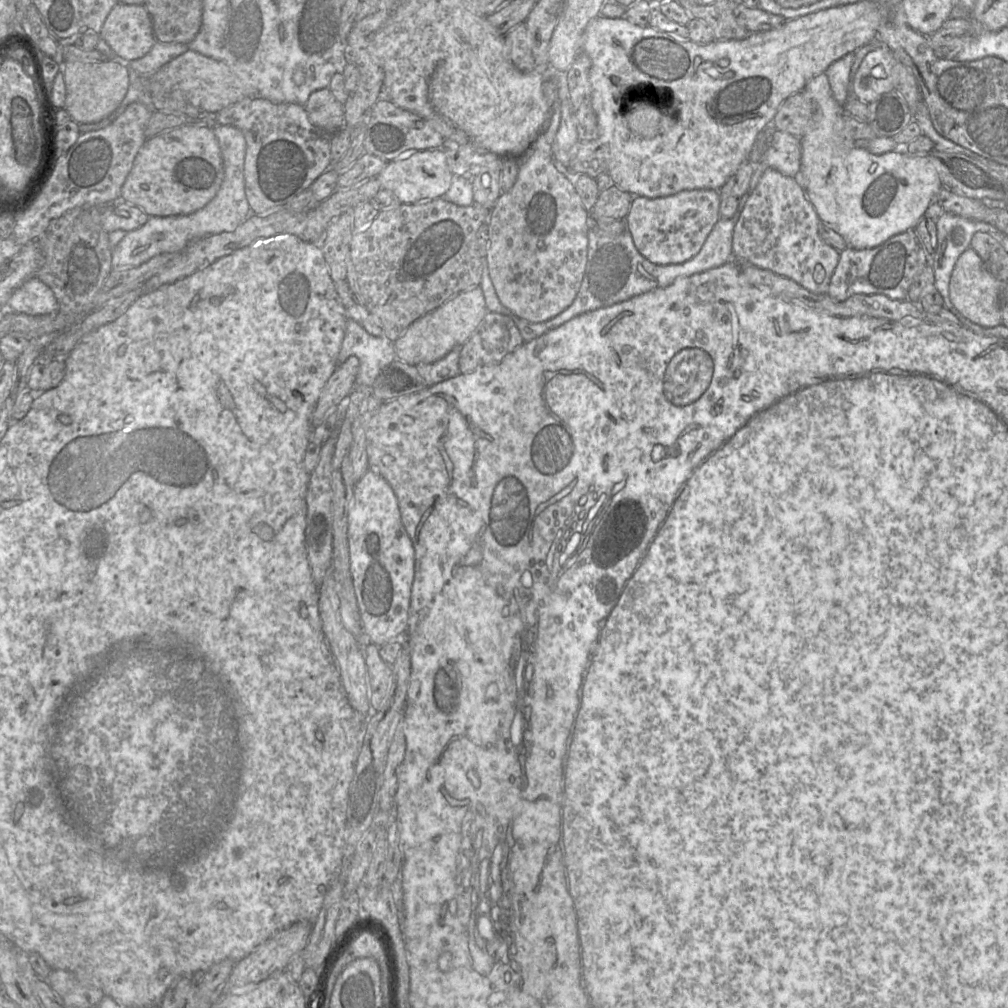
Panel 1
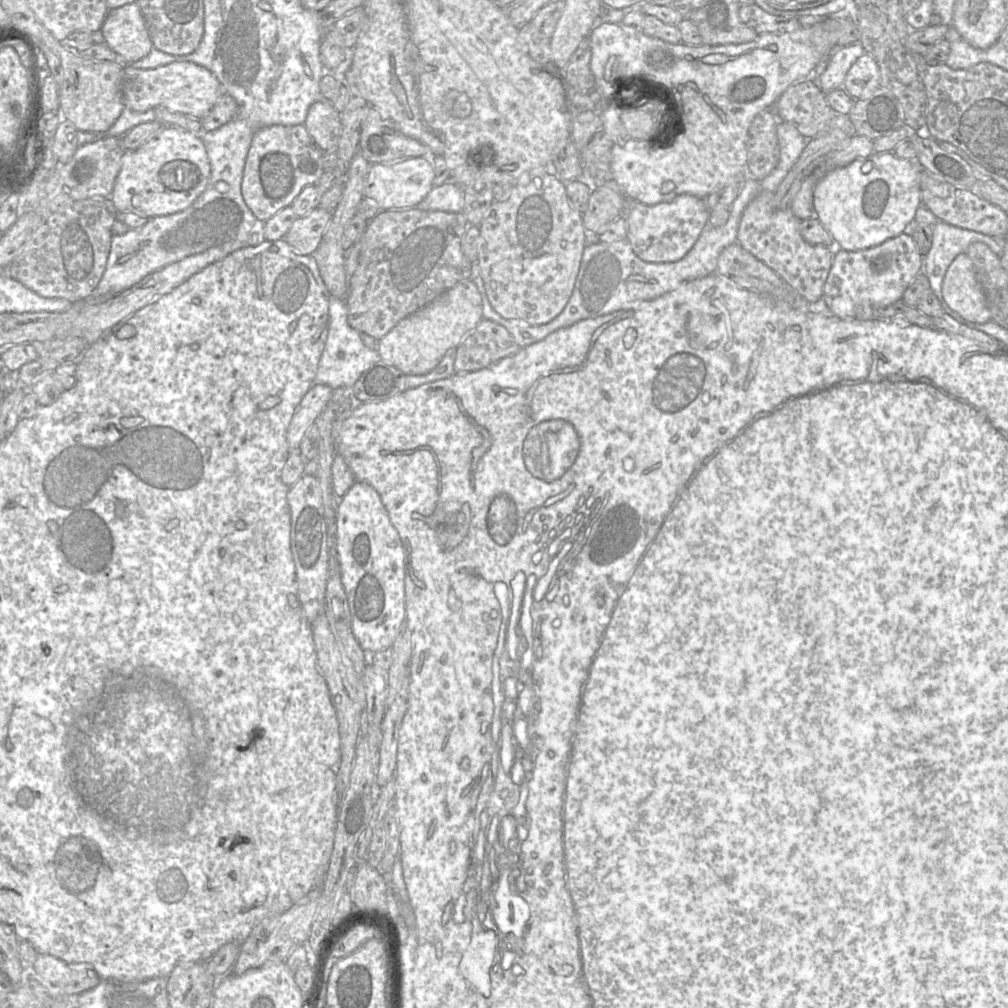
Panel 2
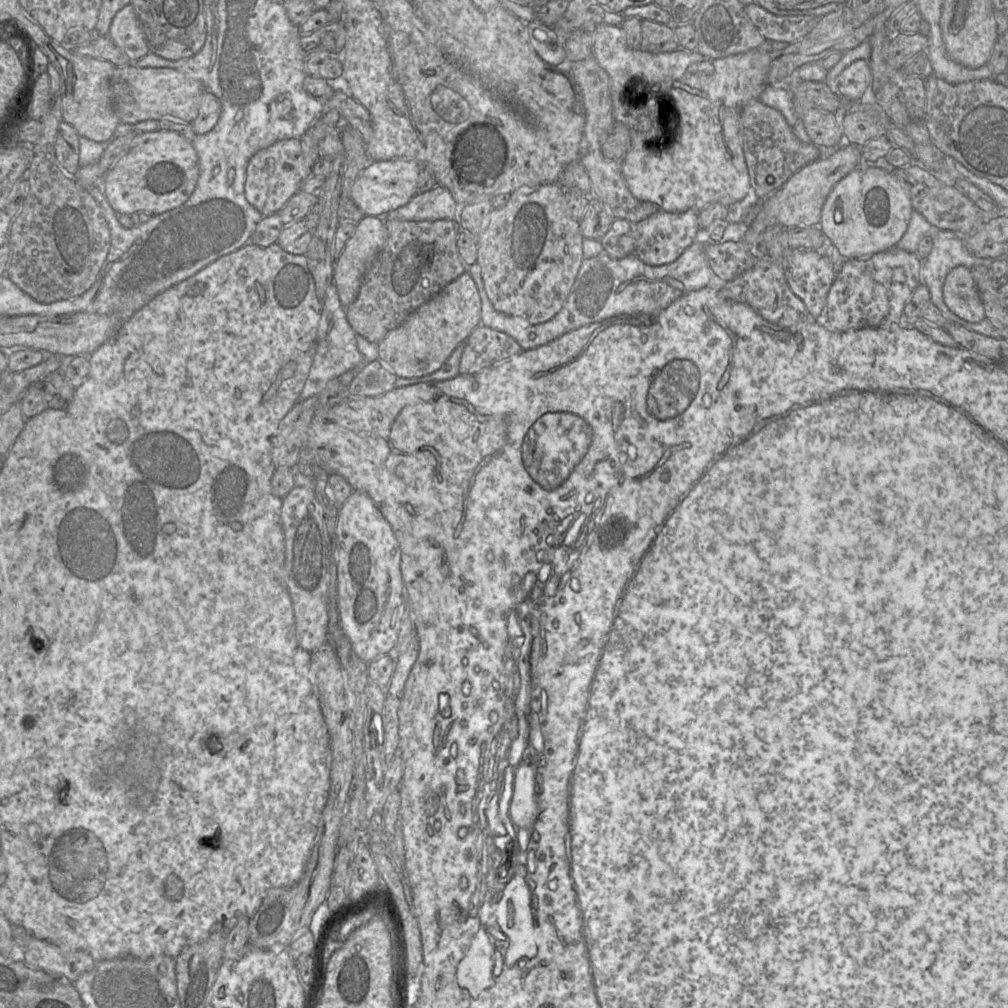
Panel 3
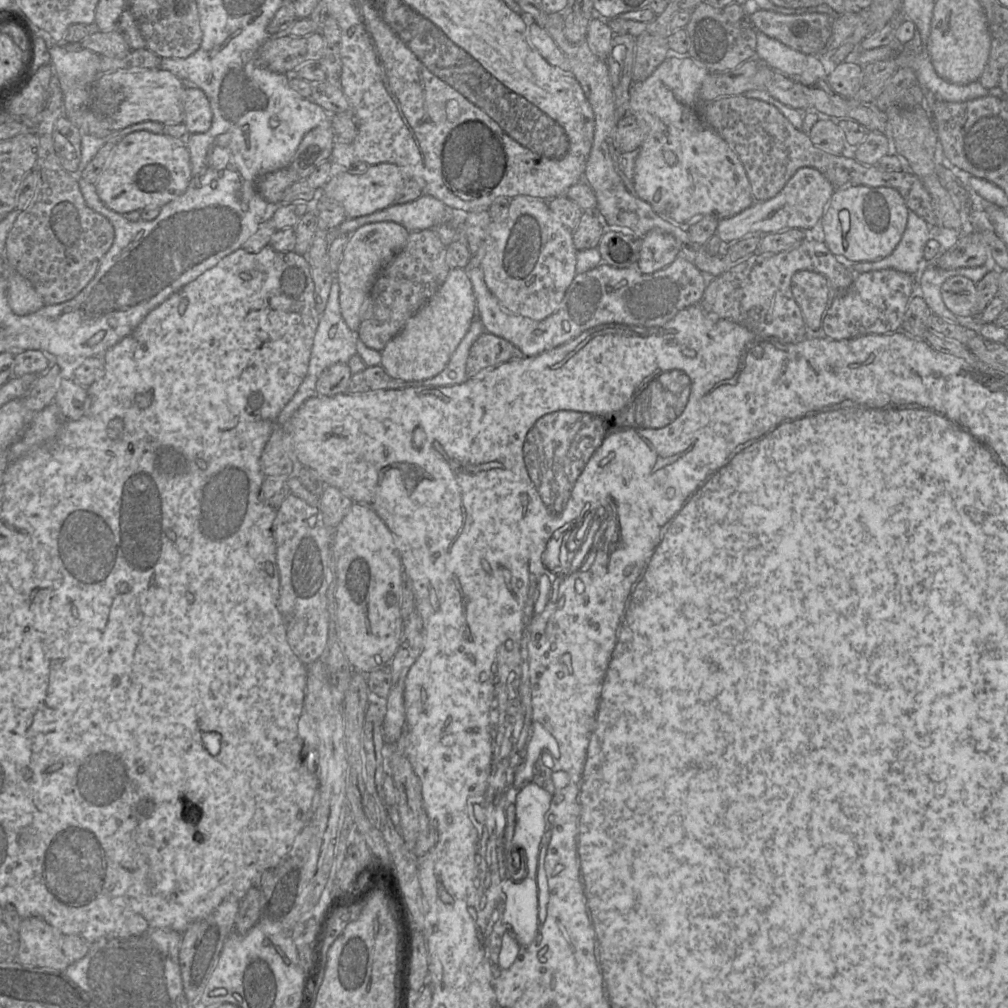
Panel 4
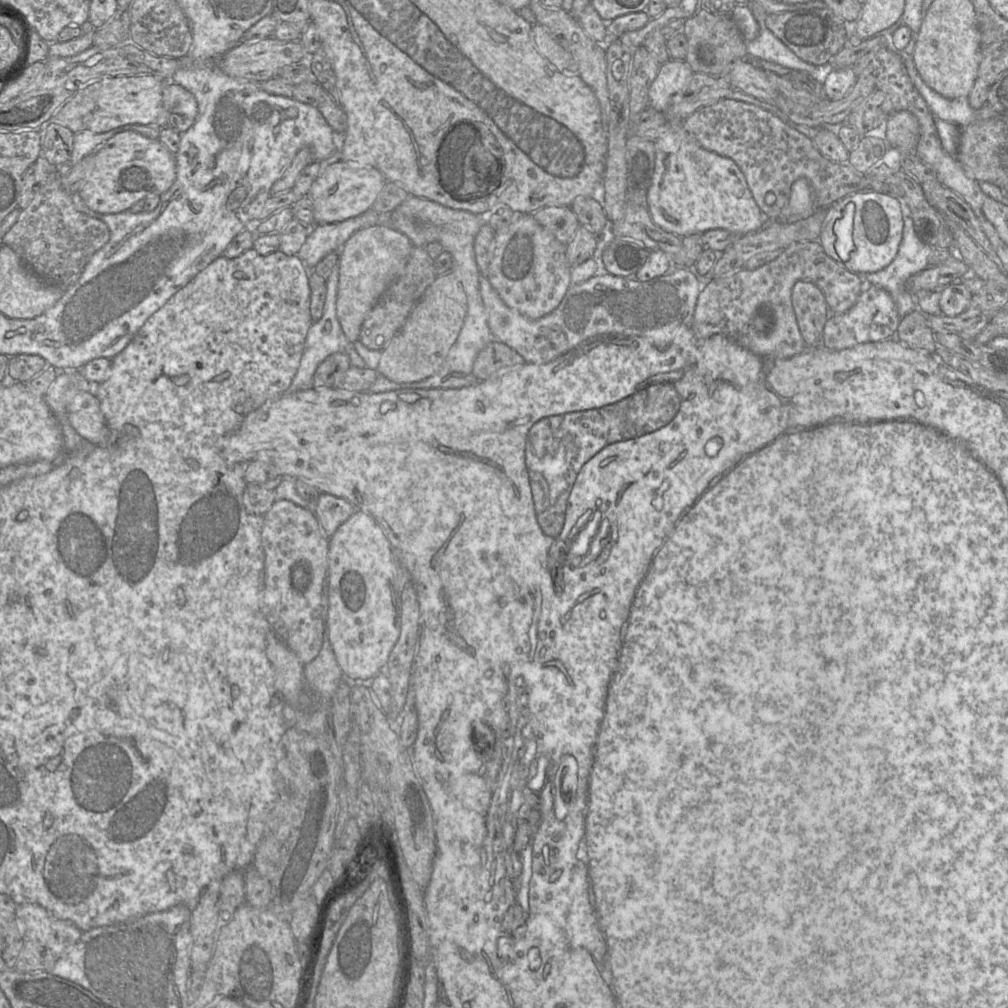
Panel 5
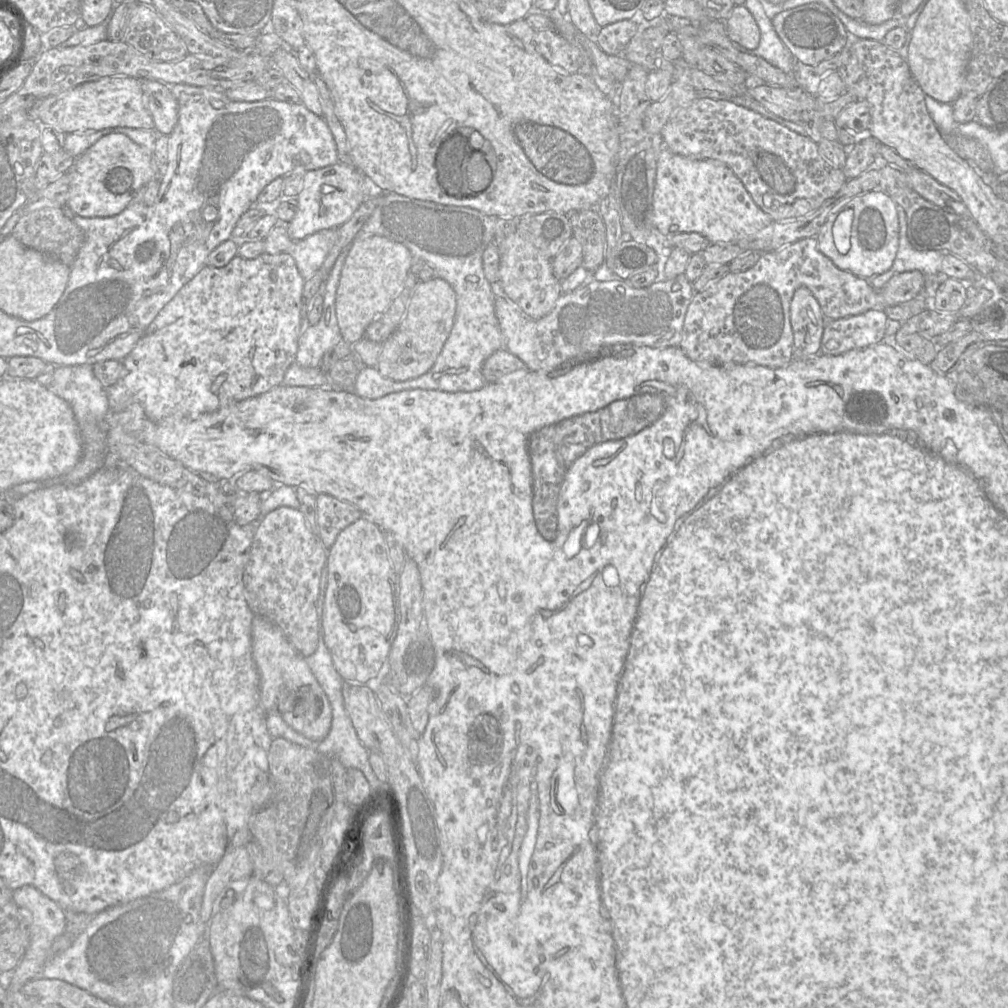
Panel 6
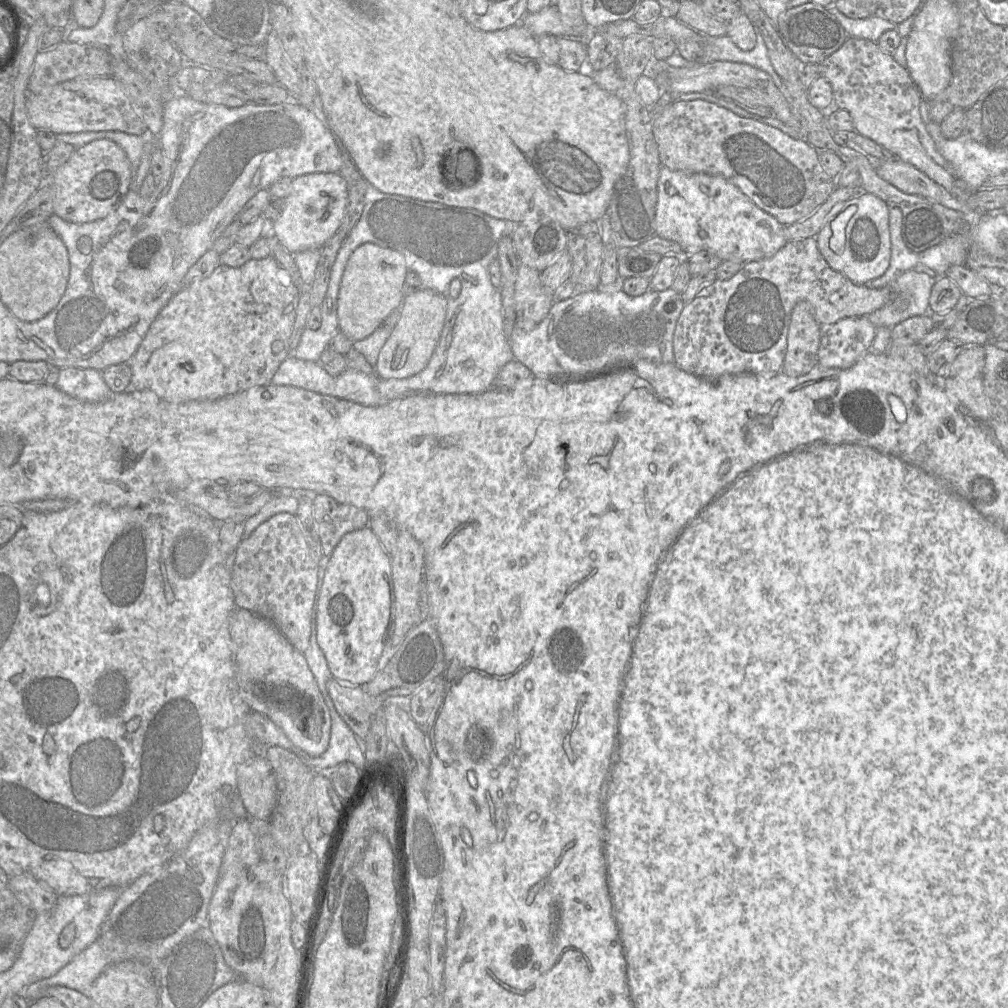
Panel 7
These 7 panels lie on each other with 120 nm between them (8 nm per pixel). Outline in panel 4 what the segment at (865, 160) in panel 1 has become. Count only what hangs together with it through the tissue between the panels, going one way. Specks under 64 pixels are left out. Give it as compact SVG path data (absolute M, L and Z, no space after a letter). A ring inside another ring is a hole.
M847 186L836 189L821 218L822 240L829 250L854 263L890 255L902 239L909 209L901 194L889 187Z

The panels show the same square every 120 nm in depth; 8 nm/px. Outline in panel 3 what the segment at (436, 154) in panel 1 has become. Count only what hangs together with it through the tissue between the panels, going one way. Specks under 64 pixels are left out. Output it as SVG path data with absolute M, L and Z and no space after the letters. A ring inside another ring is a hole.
M407 159L370 161L353 183L349 197L365 216L384 217L417 194L420 164Z

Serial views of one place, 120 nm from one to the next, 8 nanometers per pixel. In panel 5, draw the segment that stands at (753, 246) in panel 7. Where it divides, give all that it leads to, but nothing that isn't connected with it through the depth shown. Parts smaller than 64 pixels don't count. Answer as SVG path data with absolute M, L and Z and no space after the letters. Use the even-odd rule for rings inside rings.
M683 122L670 125L655 141L655 165L647 192L647 209L653 221L680 237L724 229L744 235L762 228L769 219L762 213L739 166L730 158L702 148L684 129Z

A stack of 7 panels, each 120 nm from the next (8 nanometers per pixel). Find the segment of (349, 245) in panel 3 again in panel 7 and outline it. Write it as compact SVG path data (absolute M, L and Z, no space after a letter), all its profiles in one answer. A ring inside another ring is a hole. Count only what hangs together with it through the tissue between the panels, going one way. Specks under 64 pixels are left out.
M371 242L356 248L345 267L338 294L339 330L353 342L371 335L392 312L400 309L407 271L405 257L398 251Z

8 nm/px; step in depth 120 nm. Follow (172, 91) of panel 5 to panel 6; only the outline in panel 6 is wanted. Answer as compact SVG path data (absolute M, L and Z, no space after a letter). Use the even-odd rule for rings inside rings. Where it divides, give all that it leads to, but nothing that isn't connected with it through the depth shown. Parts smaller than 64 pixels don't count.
M138 79L146 99L146 106L155 123L155 130L170 135L178 121L178 102L173 93L156 80Z

